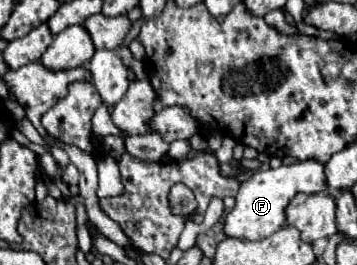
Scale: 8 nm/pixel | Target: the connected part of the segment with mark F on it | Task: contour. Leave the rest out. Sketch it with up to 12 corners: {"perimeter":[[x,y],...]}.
{"perimeter":[[317,159],[241,183],[225,233],[261,241],[285,225],[297,193],[327,191]]}

